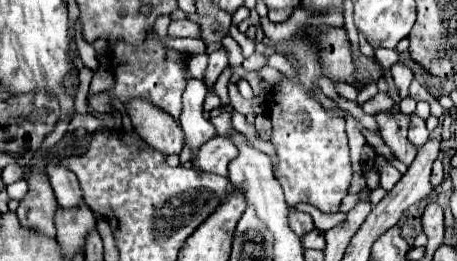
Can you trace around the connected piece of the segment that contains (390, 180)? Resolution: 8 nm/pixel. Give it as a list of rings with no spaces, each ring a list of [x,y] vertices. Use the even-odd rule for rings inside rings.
[[[377,158],[377,166],[381,168],[380,173],[380,186],[381,188],[385,188],[385,190],[391,190],[397,182],[399,182],[399,178],[401,178],[401,172],[399,170],[395,170],[391,164],[387,166],[387,162],[385,162],[385,158]]]

